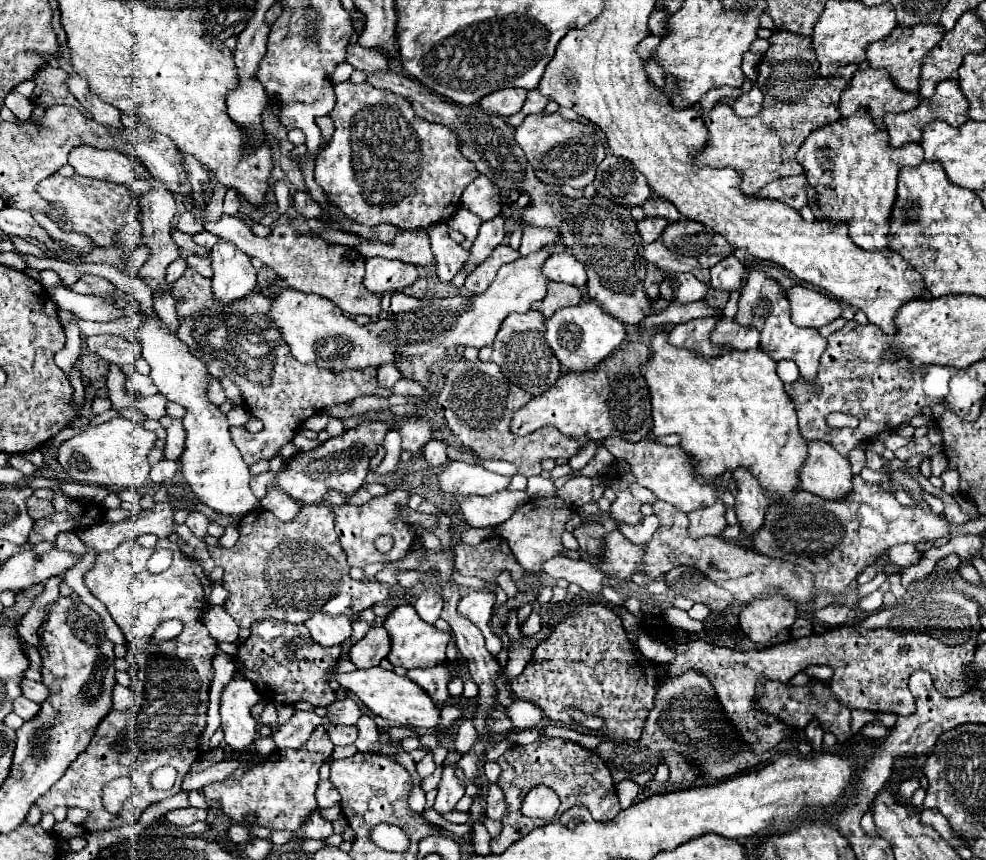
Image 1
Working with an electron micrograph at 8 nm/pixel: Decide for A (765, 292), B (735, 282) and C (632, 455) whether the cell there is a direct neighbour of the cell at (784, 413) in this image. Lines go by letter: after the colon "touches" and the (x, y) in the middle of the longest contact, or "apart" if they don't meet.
A: touches (767, 354)
B: apart
C: touches (692, 469)

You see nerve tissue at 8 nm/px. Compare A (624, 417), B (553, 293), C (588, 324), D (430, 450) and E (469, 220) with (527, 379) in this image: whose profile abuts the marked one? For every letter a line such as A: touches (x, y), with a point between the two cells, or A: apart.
A: touches (549, 387)
B: touches (539, 312)
C: touches (550, 346)
D: apart
E: apart

